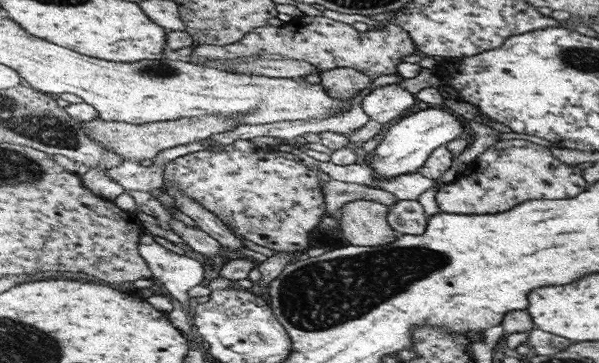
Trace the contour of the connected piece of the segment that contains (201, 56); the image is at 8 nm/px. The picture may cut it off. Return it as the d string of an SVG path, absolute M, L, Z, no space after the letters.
M296 16L281 26L258 27L244 38L226 46L198 45L189 57L191 63L204 66L210 60L236 58L284 58L304 60L320 69L354 68L372 80L384 74L398 73L397 64L408 55L419 54L411 35L401 26L389 23L375 30L359 31L353 25L321 16Z

